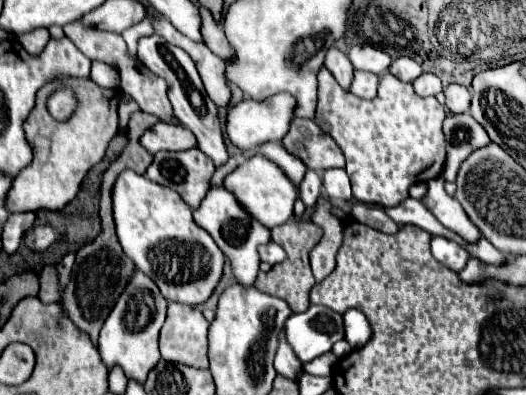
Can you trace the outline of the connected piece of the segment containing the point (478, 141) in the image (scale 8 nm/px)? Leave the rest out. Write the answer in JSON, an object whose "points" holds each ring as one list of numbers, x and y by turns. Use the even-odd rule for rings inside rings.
{"points":[[447,115,443,121,443,135,447,145,447,159,443,167,445,181,455,181,459,165,477,149,491,143,485,129,469,115]]}

